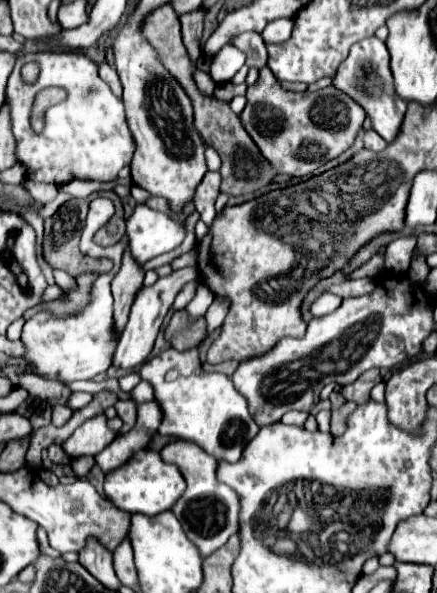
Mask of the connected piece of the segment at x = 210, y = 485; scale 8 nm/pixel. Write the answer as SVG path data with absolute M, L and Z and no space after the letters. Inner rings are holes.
M188 441L168 443L160 451L160 455L166 463L178 465L188 483L186 493L172 507L172 513L182 523L182 529L188 535L188 539L192 539L196 547L200 547L200 553L208 557L212 551L220 549L220 545L224 545L238 531L240 499L232 487L218 481L216 477L218 461L212 455L208 455L202 447L196 447L196 443L188 443Z

